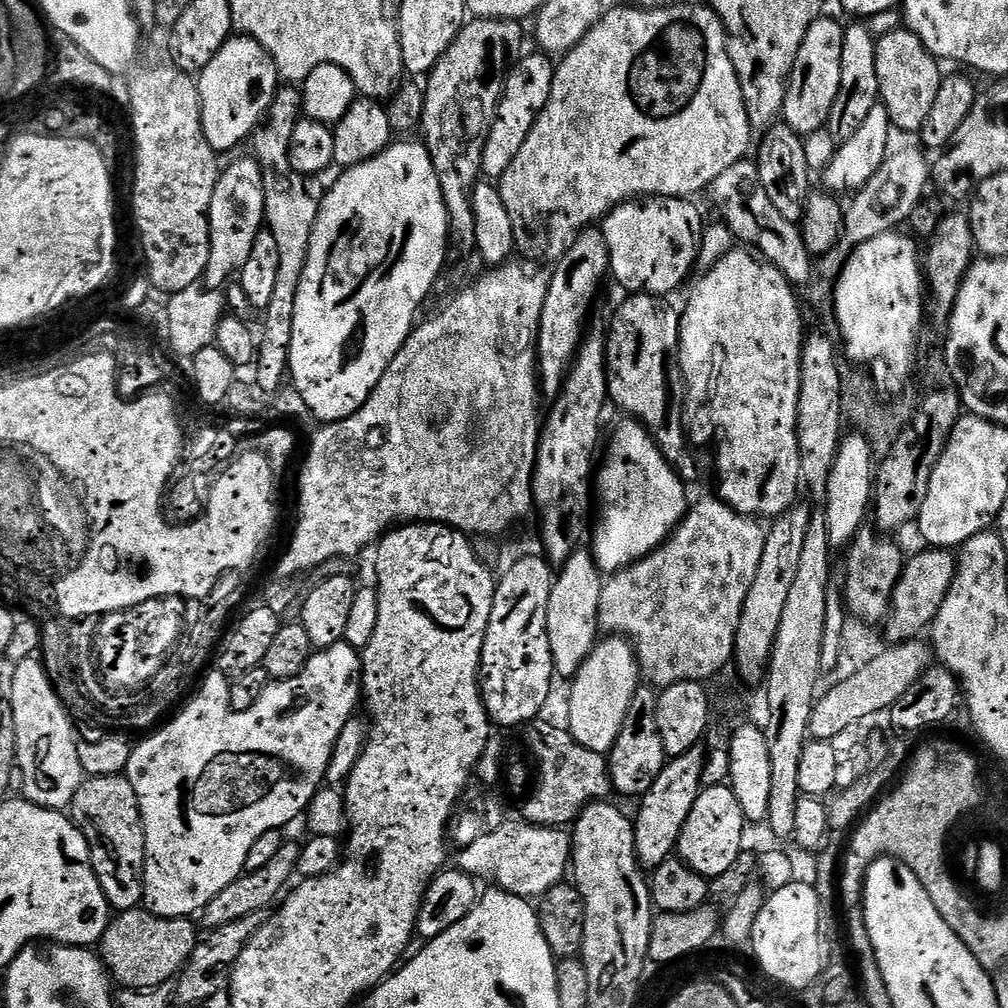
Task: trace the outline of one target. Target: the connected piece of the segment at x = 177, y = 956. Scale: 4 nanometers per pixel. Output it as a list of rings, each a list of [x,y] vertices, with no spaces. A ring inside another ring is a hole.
[[[142,910],[121,912],[109,923],[99,942],[100,963],[107,975],[121,984],[121,989],[156,990],[152,988],[168,979],[169,983],[190,958],[198,939],[198,931],[192,923],[188,918],[165,920]]]

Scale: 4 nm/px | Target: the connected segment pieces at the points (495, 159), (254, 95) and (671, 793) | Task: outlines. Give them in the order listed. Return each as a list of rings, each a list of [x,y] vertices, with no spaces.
[[[535,55],[518,61],[516,65],[513,63],[503,81],[502,91],[499,93],[498,103],[494,108],[494,115],[491,117],[486,135],[482,140],[482,147],[479,149],[479,151],[481,150],[480,160],[478,156],[479,171],[483,175],[485,172],[488,175],[485,177],[489,181],[499,181],[500,177],[506,174],[510,162],[514,162],[514,158],[518,158],[518,150],[522,150],[522,142],[526,142],[534,122],[540,117],[540,112],[550,98],[554,71],[553,61],[547,55]]]
[[[237,35],[229,38],[218,54],[214,54],[210,66],[198,74],[198,87],[204,137],[213,152],[223,154],[238,147],[248,135],[251,137],[261,127],[278,91],[278,77],[264,47],[257,40]]]
[[[697,746],[686,754],[671,757],[658,778],[654,778],[654,786],[650,786],[650,790],[639,797],[640,809],[634,815],[632,839],[634,856],[641,869],[656,868],[677,851],[682,826],[702,791],[702,777],[706,767],[706,755],[702,749]]]

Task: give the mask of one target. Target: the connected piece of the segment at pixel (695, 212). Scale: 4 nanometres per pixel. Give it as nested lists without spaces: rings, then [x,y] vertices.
[[[644,198],[639,202],[621,204],[604,217],[602,235],[604,245],[608,248],[610,276],[625,288],[625,293],[664,298],[667,292],[674,291],[684,279],[683,284],[689,279],[688,271],[693,271],[696,262],[698,229],[701,227],[700,212],[692,203],[688,198]]]

